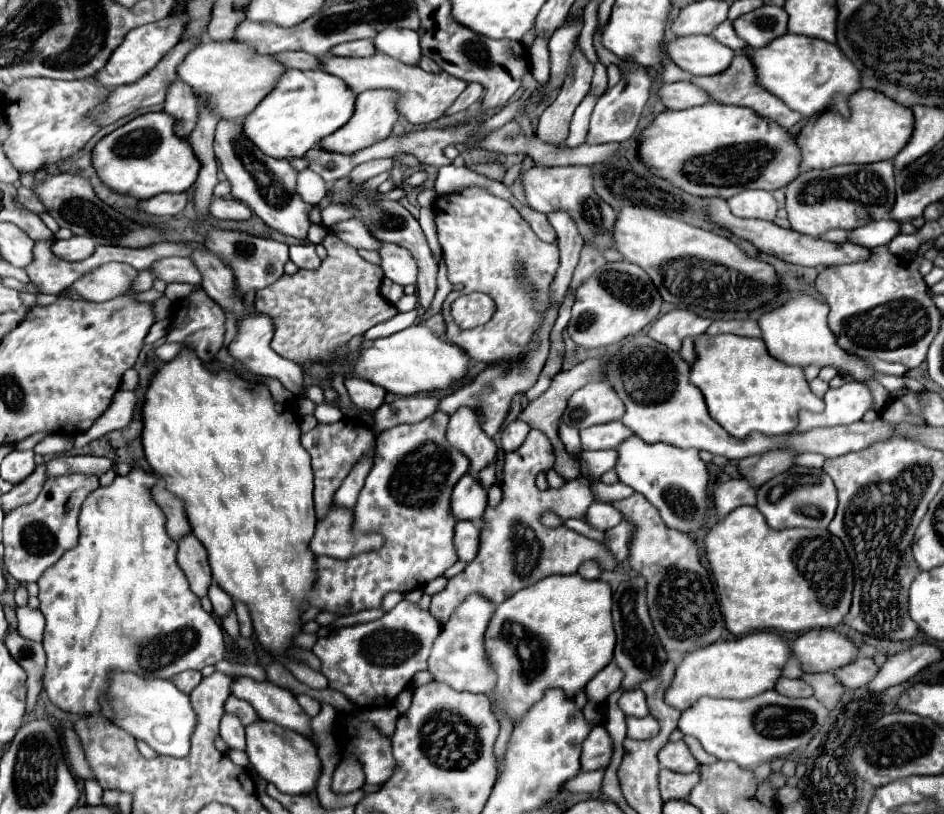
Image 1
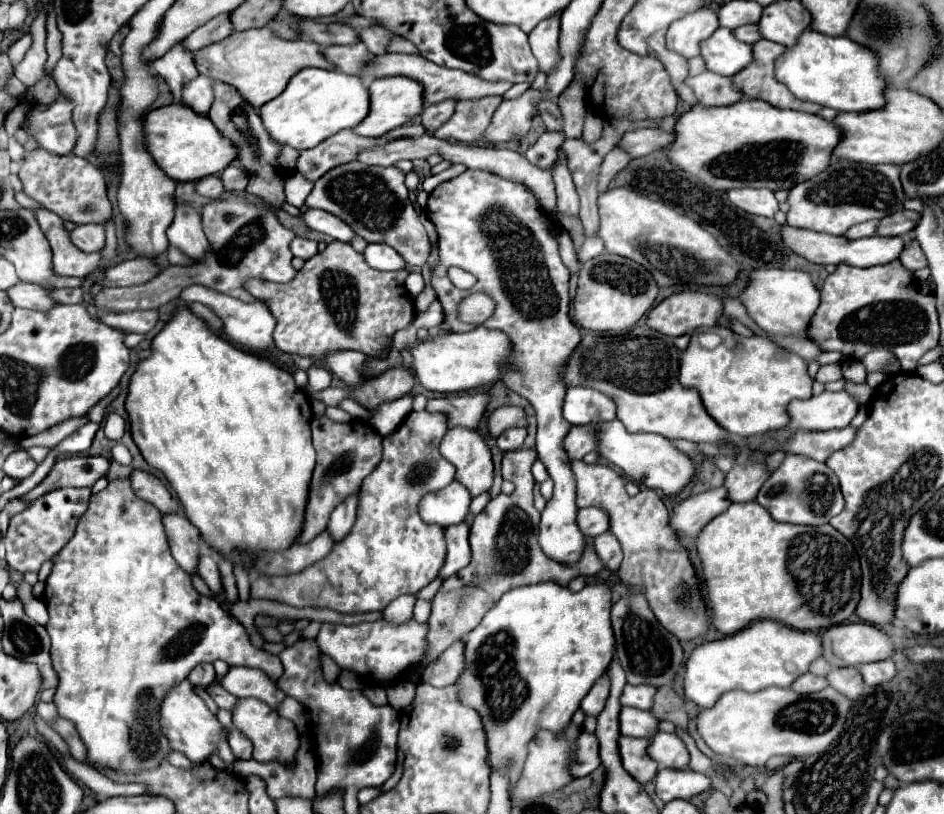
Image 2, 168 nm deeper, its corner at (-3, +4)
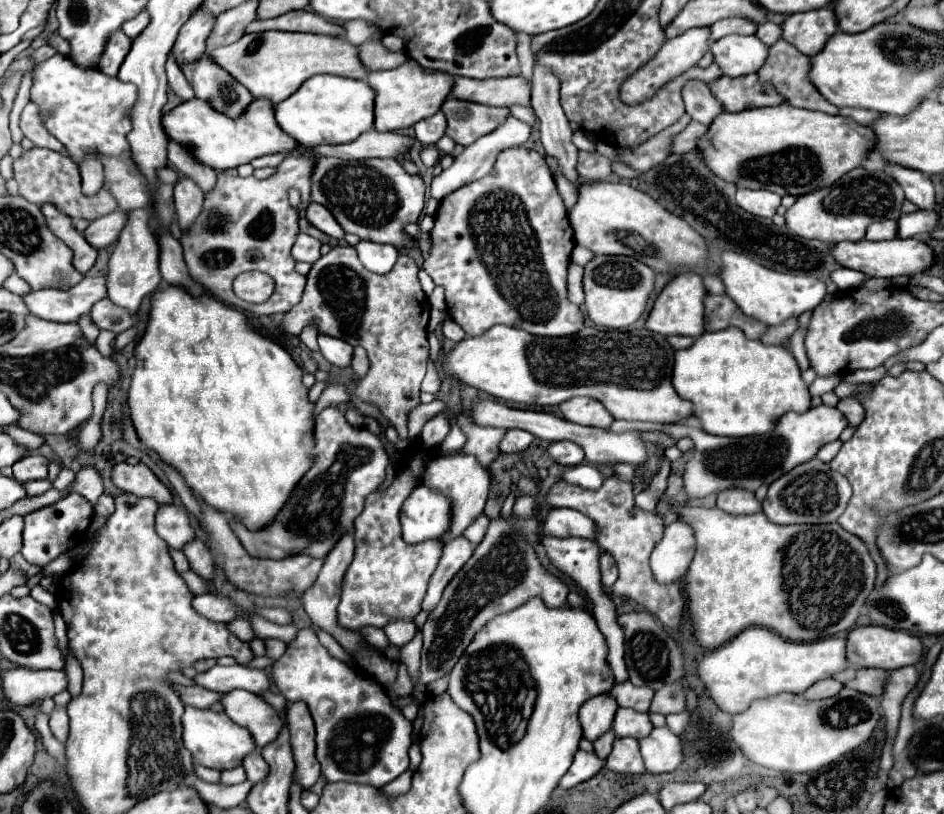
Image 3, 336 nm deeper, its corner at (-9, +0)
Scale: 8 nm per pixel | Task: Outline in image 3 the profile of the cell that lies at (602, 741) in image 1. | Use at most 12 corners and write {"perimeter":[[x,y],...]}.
{"perimeter":[[578,750],[562,776],[562,788],[574,788],[598,774],[604,760]]}

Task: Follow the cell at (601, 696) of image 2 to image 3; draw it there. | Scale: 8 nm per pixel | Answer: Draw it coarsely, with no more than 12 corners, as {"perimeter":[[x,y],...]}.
{"perimeter":[[608,694],[584,702],[578,714],[584,738],[612,728],[618,704]]}

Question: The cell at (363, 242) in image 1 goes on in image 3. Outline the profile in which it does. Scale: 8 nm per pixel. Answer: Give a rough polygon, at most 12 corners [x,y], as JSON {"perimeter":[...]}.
{"perimeter":[[310,202],[306,218],[328,236],[342,238],[344,230],[322,204]]}

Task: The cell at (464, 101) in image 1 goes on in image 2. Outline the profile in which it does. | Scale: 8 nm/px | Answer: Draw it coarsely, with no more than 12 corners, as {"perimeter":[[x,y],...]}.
{"perimeter":[[456,100],[424,108],[422,124],[432,134],[452,116]]}

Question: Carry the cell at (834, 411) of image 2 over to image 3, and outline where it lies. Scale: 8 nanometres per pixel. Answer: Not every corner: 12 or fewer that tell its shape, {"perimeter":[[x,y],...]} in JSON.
{"perimeter":[[838,408],[786,412],[762,436],[690,428],[684,492],[756,492],[848,426]]}

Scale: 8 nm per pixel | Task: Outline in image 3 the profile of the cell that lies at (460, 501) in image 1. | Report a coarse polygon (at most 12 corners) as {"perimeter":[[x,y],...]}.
{"perimeter":[[420,484],[404,500],[402,538],[438,540],[450,500]]}

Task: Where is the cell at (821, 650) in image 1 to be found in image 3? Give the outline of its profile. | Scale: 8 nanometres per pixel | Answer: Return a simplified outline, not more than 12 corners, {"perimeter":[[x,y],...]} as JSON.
{"perimeter":[[884,626],[846,636],[850,664],[896,670],[918,664],[918,636]]}

